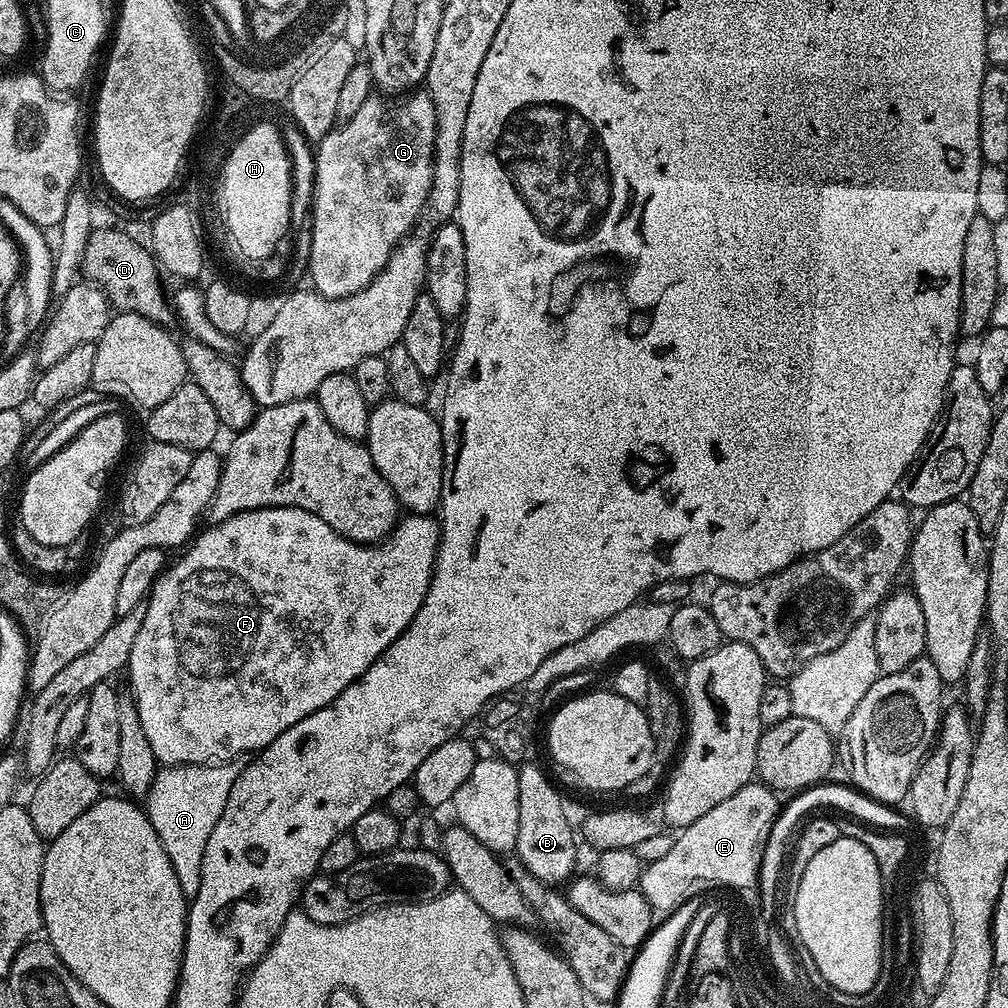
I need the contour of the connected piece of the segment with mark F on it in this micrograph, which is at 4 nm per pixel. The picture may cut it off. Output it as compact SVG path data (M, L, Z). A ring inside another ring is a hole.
M259 508L258 510L250 510L249 512L239 512L230 518L213 523L211 526L208 526L212 528L206 529L204 533L201 531L183 549L182 553L184 553L184 557L173 568L171 565L161 575L160 579L157 580L156 585L153 586L150 595L147 597L149 609L146 613L146 618L142 619L142 628L139 630L138 636L134 641L133 649L130 650L126 667L126 675L128 674L128 680L132 683L130 695L138 706L138 718L142 718L142 731L146 733L146 739L149 740L150 747L154 749L154 758L157 762L164 766L174 764L219 764L226 760L235 760L243 757L245 755L243 752L255 754L261 748L265 748L270 742L274 742L274 738L278 738L278 734L290 730L290 726L294 726L294 722L302 722L302 718L306 718L310 714L322 710L322 706L334 702L334 698L338 698L338 694L342 694L342 690L346 690L346 686L350 686L359 676L366 674L366 670L370 670L370 666L377 658L408 629L410 622L414 618L414 614L418 614L418 610L426 598L426 590L432 581L432 568L436 565L436 548L440 544L440 526L437 517L432 514L408 514L405 517L405 520L403 517L397 523L396 527L392 529L392 533L386 539L374 544L359 544L353 540L348 540L342 534L334 531L330 526L326 526L326 522L322 522L322 518L318 518L306 510L298 510L297 508Z

